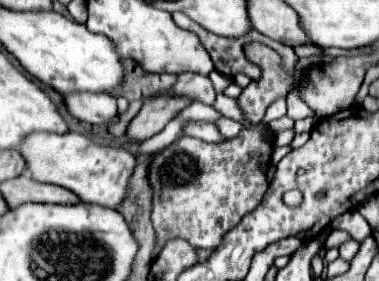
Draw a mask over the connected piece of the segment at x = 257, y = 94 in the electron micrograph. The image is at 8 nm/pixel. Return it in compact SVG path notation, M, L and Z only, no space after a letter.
M248 44L246 56L250 62L262 68L262 78L252 80L240 94L238 104L242 106L246 118L252 125L258 124L264 117L264 110L280 96L284 96L284 82L292 82L292 76L284 76L280 68L280 56L266 48L264 44Z

